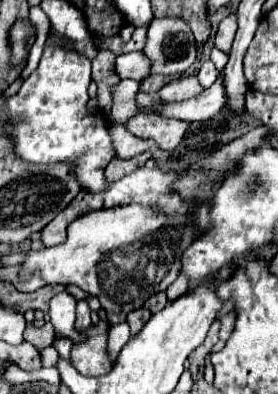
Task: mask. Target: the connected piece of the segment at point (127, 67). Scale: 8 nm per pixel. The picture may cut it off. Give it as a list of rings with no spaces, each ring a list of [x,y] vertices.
[[[143,52],[121,54],[117,56],[115,66],[117,66],[119,78],[131,78],[137,82],[143,82],[151,72],[151,60]]]

